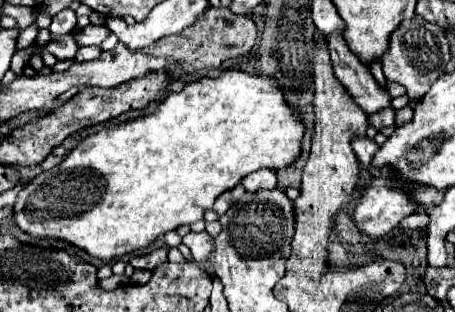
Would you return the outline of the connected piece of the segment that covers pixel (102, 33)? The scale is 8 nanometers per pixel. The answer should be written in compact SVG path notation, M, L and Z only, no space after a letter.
M87 25L81 35L75 35L75 41L79 43L79 47L101 45L109 35L111 35L111 31L105 25Z

